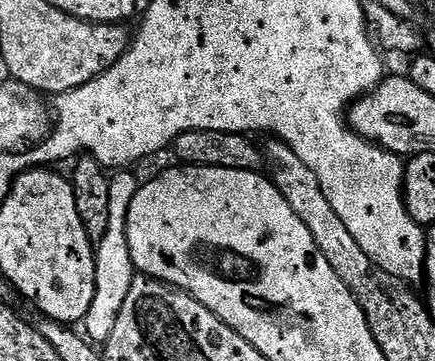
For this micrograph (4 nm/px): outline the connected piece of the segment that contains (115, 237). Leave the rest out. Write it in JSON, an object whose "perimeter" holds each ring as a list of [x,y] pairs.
{"perimeter":[[[122,171],[119,175],[116,175],[116,173],[110,175],[110,184],[108,185],[108,229],[105,230],[104,237],[96,240],[94,249],[94,260],[96,261],[96,293],[92,297],[92,309],[88,309],[84,320],[84,334],[95,345],[105,345],[108,337],[112,337],[112,328],[116,325],[116,317],[120,317],[120,308],[124,306],[124,300],[128,297],[128,289],[132,289],[136,278],[134,262],[128,253],[126,222],[128,221],[128,209],[132,205],[132,197],[136,197],[139,186],[140,179],[137,179],[130,171]]]}

